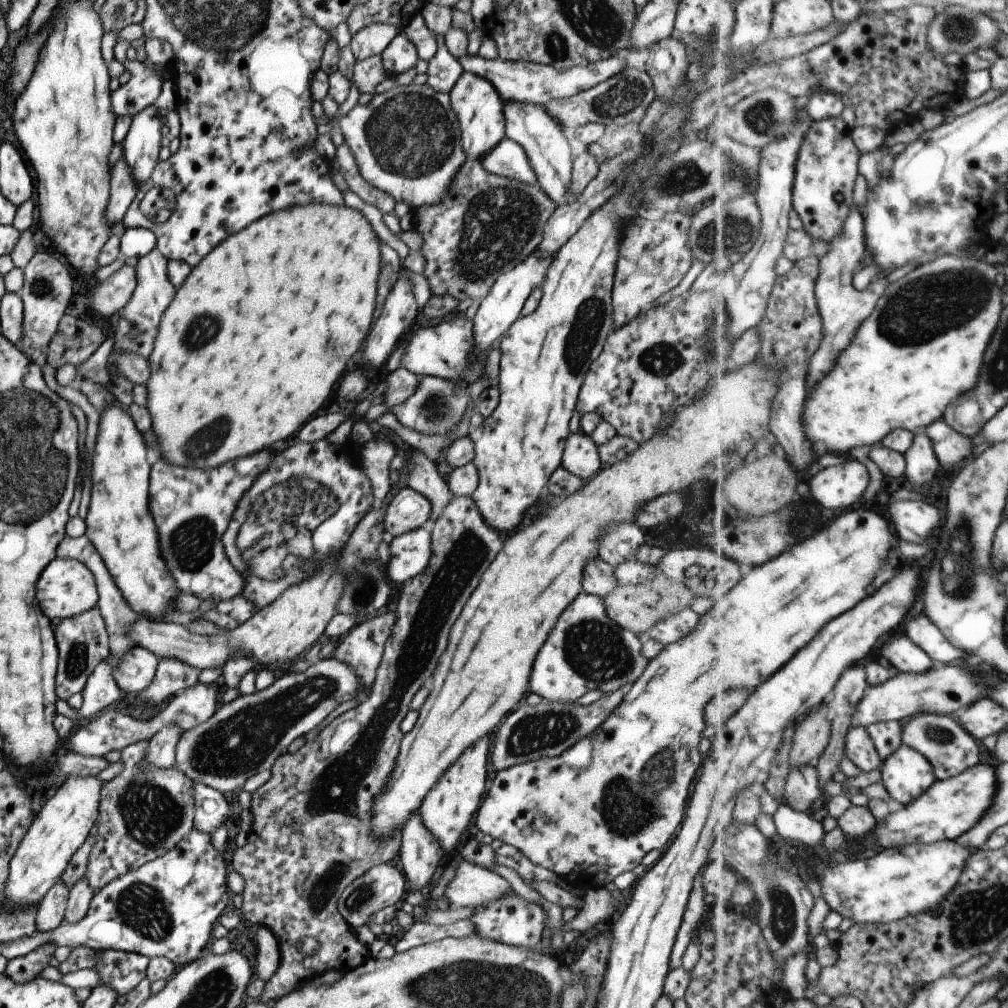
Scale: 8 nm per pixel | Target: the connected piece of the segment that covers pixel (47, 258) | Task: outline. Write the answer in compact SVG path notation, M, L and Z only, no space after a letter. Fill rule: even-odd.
M40 252L32 256L32 260L23 268L24 282L19 295L23 302L24 322L22 330L24 330L24 338L19 348L30 359L30 362L38 364L42 367L47 362L48 344L56 330L62 316L70 304L70 298L74 294L74 278L70 274L68 264L62 264L58 258L48 252Z

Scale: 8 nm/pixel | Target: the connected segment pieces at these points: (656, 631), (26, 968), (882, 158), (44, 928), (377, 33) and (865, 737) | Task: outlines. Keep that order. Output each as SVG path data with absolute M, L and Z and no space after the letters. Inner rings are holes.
M691 607L685 608L665 618L662 622L654 624L646 634L643 634L643 639L652 638L652 640L658 640L664 645L678 642L698 626L699 620L700 615L694 612Z
M46 944L46 946L40 946L40 948L32 950L26 956L12 958L7 962L5 975L12 978L16 984L32 982L32 980L42 976L42 970L46 966L50 966L55 951L56 946L54 944Z
M890 147L874 150L870 153L861 153L860 175L866 176L869 189L876 188L884 178L894 176L894 166L898 155L892 155Z
M62 878L48 890L39 902L36 912L36 928L40 932L48 932L64 922L64 912L71 889L62 882Z
M374 23L364 26L351 43L356 60L381 55L396 35L398 26L394 24Z
M854 725L850 730L847 736L846 757L860 766L864 773L878 770L884 762L866 726Z

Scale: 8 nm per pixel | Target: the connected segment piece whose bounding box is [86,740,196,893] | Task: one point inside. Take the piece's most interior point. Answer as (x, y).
(144, 813)

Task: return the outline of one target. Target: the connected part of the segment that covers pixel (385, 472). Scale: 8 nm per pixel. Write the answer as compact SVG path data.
M372 439L360 450L360 463L372 484L372 494L380 503L390 491L389 466L396 454L391 444Z

